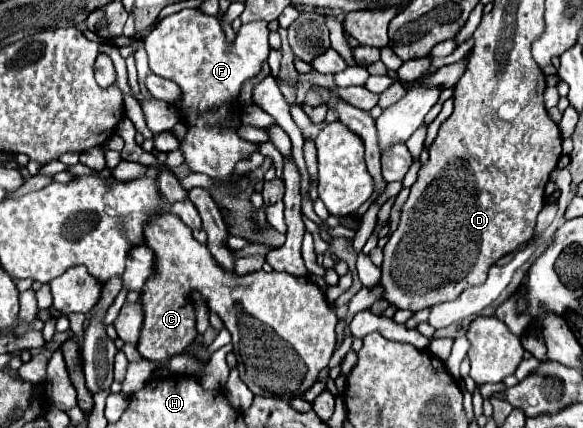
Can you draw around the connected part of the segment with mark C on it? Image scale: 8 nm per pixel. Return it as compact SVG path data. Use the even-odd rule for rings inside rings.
M168 214L164 220L156 220L152 228L148 228L148 248L156 252L156 276L146 284L142 292L142 306L144 306L144 326L138 342L138 352L152 362L164 362L174 354L180 354L188 348L198 335L196 330L195 310L190 299L190 292L198 290L202 296L206 296L206 304L212 312L216 312L224 326L232 334L234 354L238 358L238 372L242 382L252 390L252 394L258 396L276 396L290 400L294 396L302 396L316 380L318 372L328 366L332 352L336 348L336 324L338 318L330 310L326 296L318 284L314 284L306 276L292 276L288 272L264 272L258 270L254 274L236 276L228 274L222 268L218 268L216 260L212 260L212 254L208 248L192 238L192 230L182 222L176 220L176 216Z

